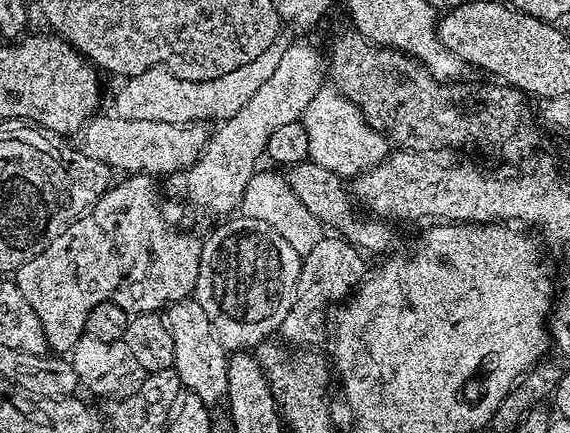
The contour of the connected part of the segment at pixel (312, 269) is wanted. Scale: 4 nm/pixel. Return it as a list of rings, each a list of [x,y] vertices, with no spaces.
[[[340,235],[322,236],[312,251],[306,257],[302,257],[297,286],[293,288],[293,302],[287,311],[287,319],[283,319],[279,330],[280,336],[285,336],[286,338],[282,338],[290,346],[305,347],[308,346],[305,345],[308,341],[316,339],[321,324],[327,321],[325,308],[328,307],[329,301],[335,300],[336,297],[348,298],[365,280],[367,268],[365,269],[364,259],[366,260],[357,246]]]

